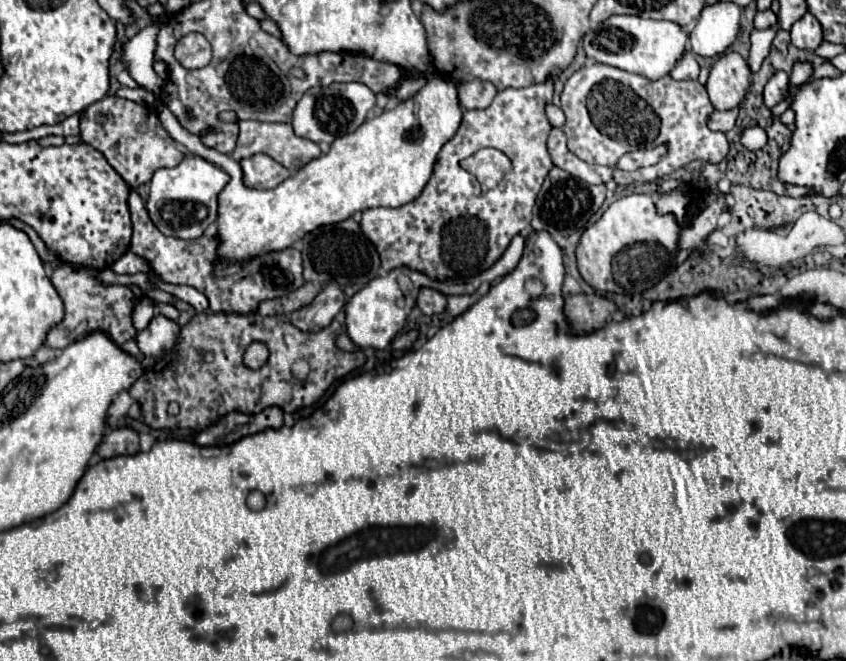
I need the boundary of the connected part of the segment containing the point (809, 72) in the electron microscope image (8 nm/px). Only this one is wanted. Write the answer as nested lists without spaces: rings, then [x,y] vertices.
[[[797,62],[789,74],[789,96],[795,96],[797,90],[801,90],[809,80],[813,78],[813,64],[811,62]]]

